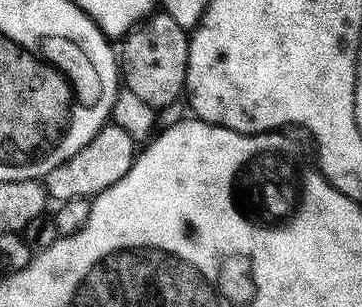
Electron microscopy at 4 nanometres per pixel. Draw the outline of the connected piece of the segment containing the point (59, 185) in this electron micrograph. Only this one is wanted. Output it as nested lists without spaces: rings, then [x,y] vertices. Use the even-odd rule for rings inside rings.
[[[113,125],[101,127],[96,133],[96,137],[92,137],[92,141],[88,141],[88,145],[84,145],[84,149],[80,149],[80,153],[68,157],[68,161],[56,165],[56,169],[47,173],[44,177],[46,194],[54,201],[72,197],[90,199],[99,195],[104,189],[116,185],[116,181],[120,181],[120,177],[124,177],[124,173],[128,173],[128,169],[132,169],[135,154],[134,139],[128,137],[128,133],[124,133],[124,129]]]

